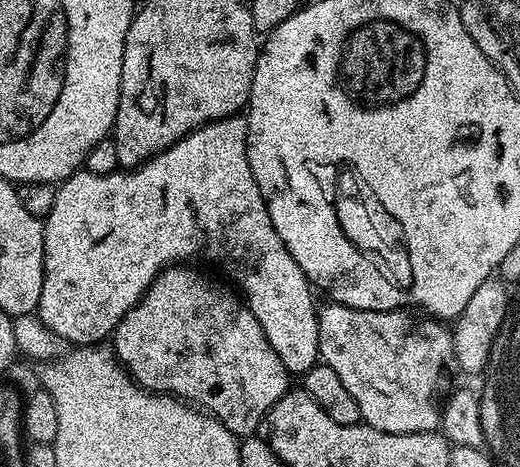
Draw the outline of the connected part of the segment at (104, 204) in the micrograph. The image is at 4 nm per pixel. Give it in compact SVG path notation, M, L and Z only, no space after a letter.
M233 114L229 118L220 118L214 122L208 122L206 126L200 126L198 130L193 130L187 136L183 136L175 144L171 144L163 152L159 152L149 161L141 163L139 166L125 169L117 169L113 174L95 176L83 168L77 173L70 174L64 182L57 186L55 192L55 204L51 212L43 220L45 227L45 239L43 240L43 296L39 296L35 315L39 321L62 343L73 342L74 347L95 346L104 343L112 335L113 329L127 316L127 312L141 301L141 297L149 291L149 285L156 280L162 270L166 270L174 264L185 264L189 258L206 258L209 262L214 262L221 270L226 270L233 277L232 285L239 291L250 312L259 320L271 348L275 348L275 356L283 360L285 369L293 376L304 376L312 366L319 362L319 320L317 319L319 310L313 307L314 287L309 278L295 264L295 256L287 252L283 240L279 240L279 232L275 232L275 224L271 224L271 216L267 212L267 204L259 192L259 184L255 184L255 176L251 172L251 164L247 156L247 139L249 136L249 123L241 114Z

